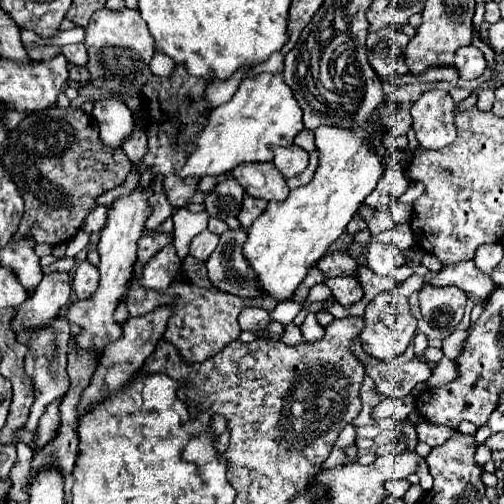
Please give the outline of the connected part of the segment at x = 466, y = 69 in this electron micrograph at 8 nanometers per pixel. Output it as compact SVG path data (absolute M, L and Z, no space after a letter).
M464 46L456 52L454 66L460 70L460 78L474 80L484 74L484 70L488 68L488 60L476 46Z

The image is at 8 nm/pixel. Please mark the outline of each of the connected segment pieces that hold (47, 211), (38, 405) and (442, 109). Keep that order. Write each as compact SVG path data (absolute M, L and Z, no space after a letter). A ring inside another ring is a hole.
M48 108L24 118L10 130L4 148L4 170L16 180L24 198L24 216L14 242L32 238L50 246L74 238L86 216L96 208L96 196L120 186L132 164L122 150L106 148L98 138L96 120L80 108Z
M56 318L48 330L36 330L36 332L24 332L20 334L24 336L20 342L24 342L28 346L28 354L26 354L26 364L24 364L24 372L28 374L28 378L32 380L34 386L34 404L30 408L30 416L26 422L26 430L36 432L38 426L38 418L44 414L46 406L58 398L62 398L68 392L68 374L66 374L66 354L68 354L68 340L70 340L70 326L66 320Z
M428 90L412 104L412 126L418 144L424 148L444 148L454 142L454 100L446 90Z

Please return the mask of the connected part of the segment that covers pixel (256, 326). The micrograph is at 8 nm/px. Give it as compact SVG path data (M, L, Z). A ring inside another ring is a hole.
M244 308L238 318L238 324L242 330L256 332L256 334L262 334L264 328L268 326L268 322L270 322L270 316L262 308Z

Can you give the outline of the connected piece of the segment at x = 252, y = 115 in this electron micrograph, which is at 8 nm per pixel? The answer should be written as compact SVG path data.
M258 74L252 80L242 80L236 94L232 96L230 102L214 108L208 114L208 122L202 128L202 132L192 140L194 150L188 154L186 164L178 170L180 178L194 178L194 180L202 180L204 176L222 176L222 174L230 174L230 170L234 170L238 164L242 162L270 162L272 160L272 146L290 146L294 142L294 138L302 132L304 124L302 124L302 110L298 106L298 102L292 98L292 90L284 84L282 74Z

